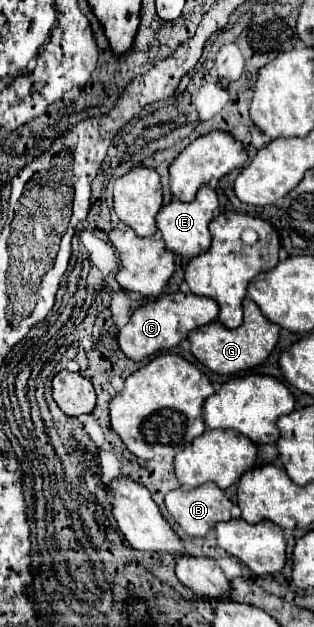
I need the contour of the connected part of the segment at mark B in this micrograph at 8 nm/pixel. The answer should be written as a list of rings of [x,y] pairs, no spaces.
[[[206,482],[198,488],[176,488],[164,496],[168,514],[190,536],[208,534],[218,522],[230,520],[232,502],[226,498],[214,482]]]

